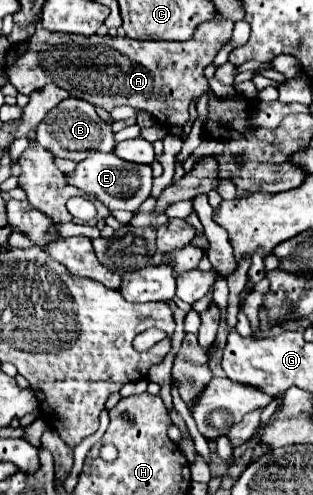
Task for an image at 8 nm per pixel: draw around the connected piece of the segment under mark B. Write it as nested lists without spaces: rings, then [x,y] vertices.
[[[78,98],[64,100],[58,108],[54,108],[40,124],[38,124],[38,144],[50,150],[56,158],[66,158],[72,162],[82,162],[92,152],[114,152],[116,140],[112,128],[98,118],[94,106],[82,102]]]

